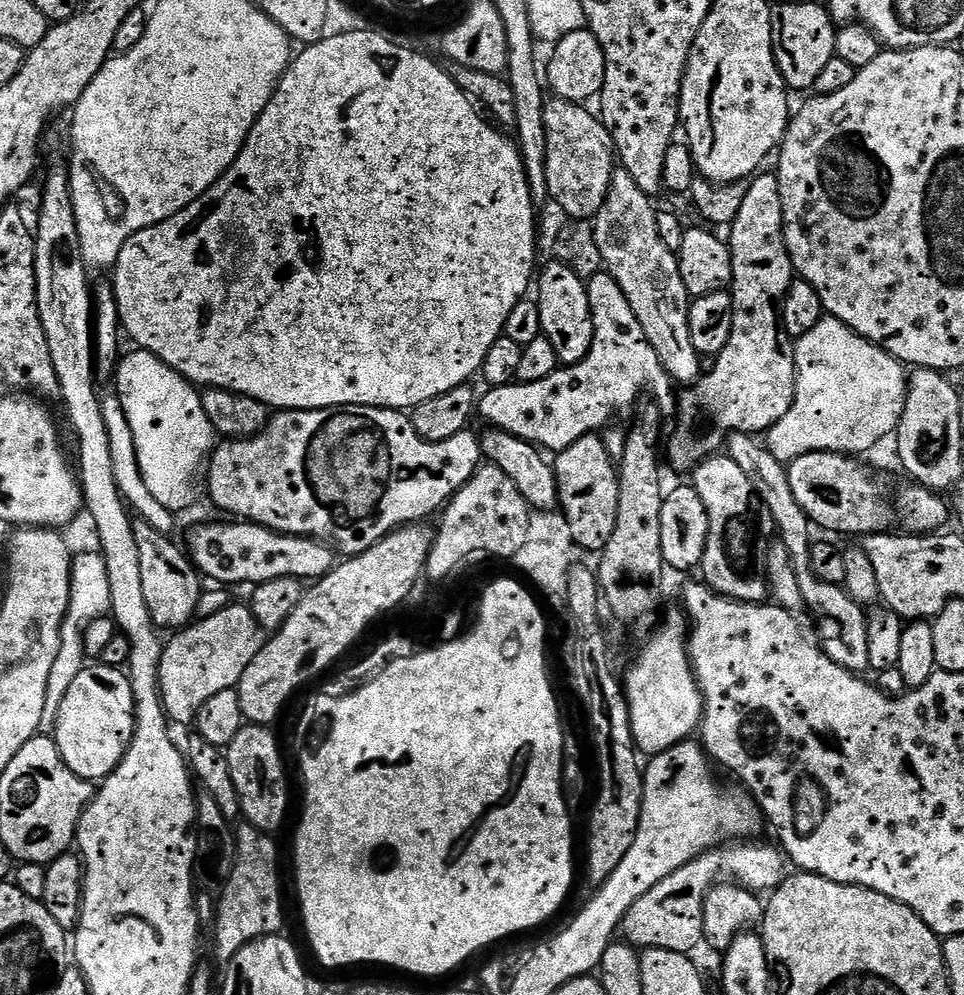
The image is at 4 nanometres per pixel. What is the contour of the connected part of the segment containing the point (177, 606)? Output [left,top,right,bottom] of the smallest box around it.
[133,519,202,630]

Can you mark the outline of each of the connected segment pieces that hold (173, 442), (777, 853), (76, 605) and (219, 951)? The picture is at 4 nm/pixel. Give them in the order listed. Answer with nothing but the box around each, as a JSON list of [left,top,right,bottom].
[[114,350,217,514],[622,842,785,954],[38,553,112,736],[214,822,284,962]]

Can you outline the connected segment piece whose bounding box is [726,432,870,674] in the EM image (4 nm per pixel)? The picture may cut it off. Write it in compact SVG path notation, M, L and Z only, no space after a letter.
M734 432L726 441L726 454L734 462L738 462L742 474L750 478L752 489L756 491L756 495L760 497L760 501L772 516L779 543L786 546L792 559L798 578L798 590L802 590L804 608L820 616L825 630L828 631L828 637L823 637L822 640L825 654L848 672L864 674L864 671L868 672L870 668L867 644L869 617L864 616L865 609L854 602L841 585L822 582L812 572L811 551L814 537L808 533L808 528L810 529L808 515L794 499L794 490L790 490L790 478L785 464L778 462L778 458L774 458L774 454L770 454L770 450L761 441L759 444L756 440L759 439L747 432Z

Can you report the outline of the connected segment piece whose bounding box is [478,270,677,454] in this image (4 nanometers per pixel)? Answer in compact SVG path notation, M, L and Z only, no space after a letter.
M606 270L594 274L586 283L594 326L592 345L586 358L582 358L582 362L577 364L557 368L554 374L550 374L550 378L542 378L542 382L529 384L513 382L506 386L488 388L485 396L483 393L478 400L478 416L479 419L481 416L485 420L485 425L500 428L503 432L528 440L549 453L552 451L552 454L559 454L582 437L591 436L609 427L613 423L612 415L615 412L626 411L628 403L630 408L633 401L647 393L644 392L647 388L652 391L649 392L651 399L659 404L661 413L671 413L677 402L674 392L672 396L674 382L662 366L658 354L654 354L654 346L650 346L641 324L638 323L638 318L634 318L634 310L630 310L630 302L626 302L626 294L622 294L622 286L618 286L616 279Z

